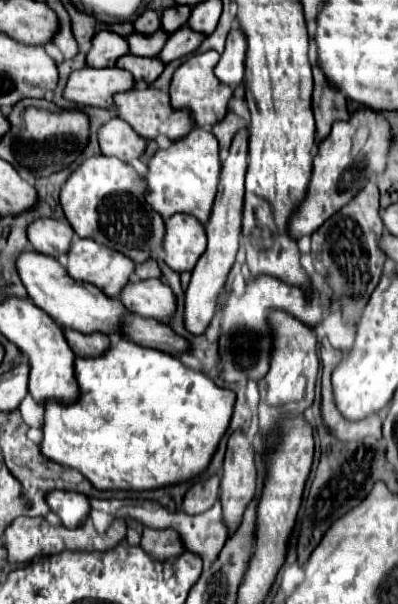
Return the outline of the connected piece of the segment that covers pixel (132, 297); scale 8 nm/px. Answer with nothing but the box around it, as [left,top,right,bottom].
[119,278,175,320]

